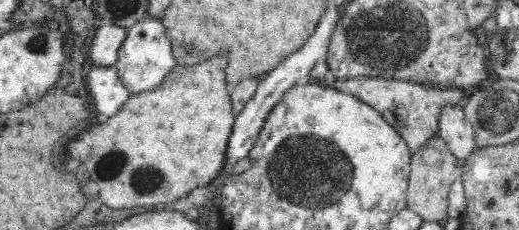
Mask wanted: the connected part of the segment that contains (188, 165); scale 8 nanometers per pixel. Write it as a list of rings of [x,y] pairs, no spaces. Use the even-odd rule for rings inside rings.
[[[227,54],[191,65],[176,66],[163,83],[155,89],[132,94],[123,109],[113,117],[101,119],[89,132],[77,132],[73,142],[67,145],[71,159],[78,159],[87,167],[91,179],[99,183],[98,197],[105,208],[133,209],[158,203],[167,204],[185,198],[195,187],[211,184],[227,165],[227,147],[234,131],[236,116],[227,85]]]

